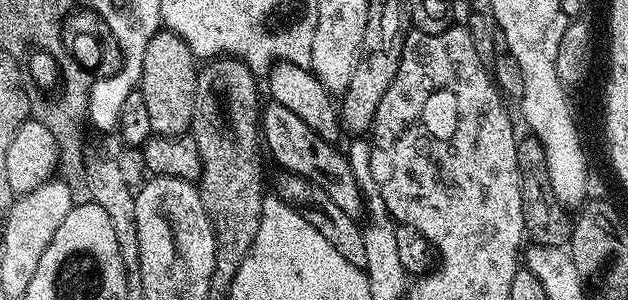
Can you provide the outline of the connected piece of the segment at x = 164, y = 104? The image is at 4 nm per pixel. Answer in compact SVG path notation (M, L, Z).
M170 31L157 32L153 35L153 39L149 39L149 47L145 47L145 63L141 67L141 79L137 87L141 95L145 95L145 108L149 110L152 134L160 137L178 137L190 130L193 119L193 95L197 91L198 78L197 58L193 55L193 51L189 51L185 39Z

